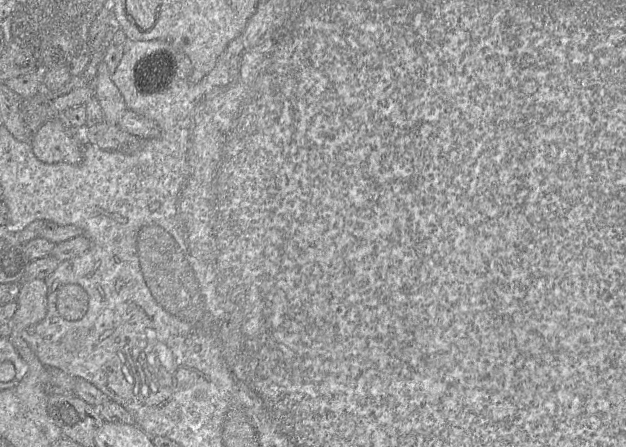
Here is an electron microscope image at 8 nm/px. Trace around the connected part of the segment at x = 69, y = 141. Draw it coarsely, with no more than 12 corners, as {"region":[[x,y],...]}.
{"region":[[60,118],[32,136],[46,164],[82,162],[82,147]]}

